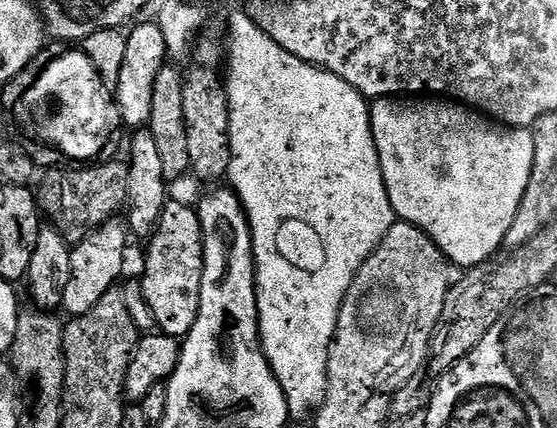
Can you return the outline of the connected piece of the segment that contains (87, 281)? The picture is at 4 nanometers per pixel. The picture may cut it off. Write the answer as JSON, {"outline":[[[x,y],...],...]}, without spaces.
{"outline":[[[117,221],[105,222],[72,247],[69,256],[69,279],[65,285],[65,295],[61,297],[61,306],[66,310],[66,315],[76,316],[91,312],[91,308],[95,308],[95,304],[103,300],[105,293],[122,281],[125,249],[128,248],[129,242],[131,243],[131,235],[126,223]]]}

